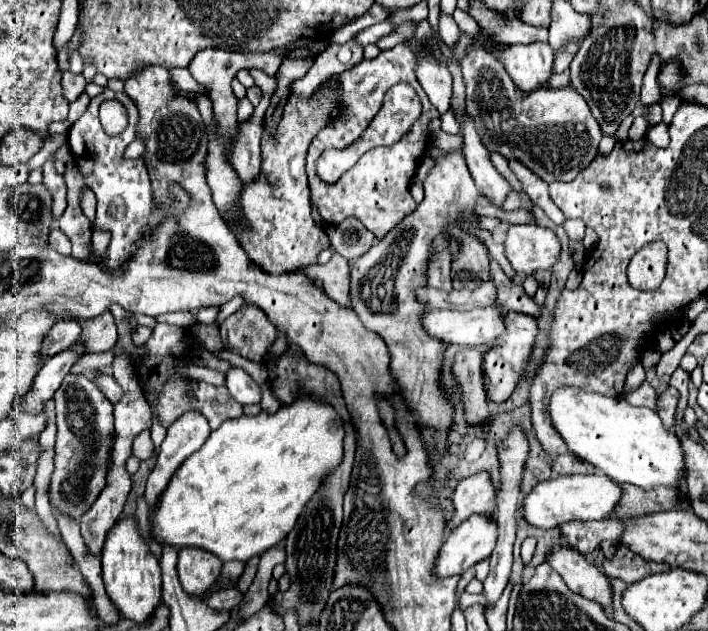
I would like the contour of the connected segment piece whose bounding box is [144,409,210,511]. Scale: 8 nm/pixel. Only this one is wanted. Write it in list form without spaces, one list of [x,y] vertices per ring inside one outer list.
[[[196,409],[186,411],[182,417],[178,417],[178,419],[168,427],[166,439],[164,439],[164,443],[162,443],[160,449],[158,449],[156,465],[154,465],[154,469],[150,471],[150,477],[148,477],[148,483],[146,483],[144,499],[146,499],[148,507],[150,507],[150,511],[154,511],[154,509],[158,507],[160,495],[164,493],[164,489],[166,489],[166,485],[170,483],[172,475],[174,475],[174,473],[178,471],[178,467],[184,463],[184,459],[188,459],[194,451],[198,451],[198,449],[206,443],[208,437],[210,437],[210,425],[208,425],[206,417],[204,417],[200,411],[196,411]]]

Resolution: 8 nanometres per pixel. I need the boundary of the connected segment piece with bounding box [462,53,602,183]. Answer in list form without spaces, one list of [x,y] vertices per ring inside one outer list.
[[[470,53],[462,61],[462,77],[466,85],[466,113],[474,119],[488,151],[496,151],[508,161],[522,161],[546,183],[570,181],[594,161],[602,129],[578,91],[536,89],[524,93],[514,85],[504,65],[488,53]]]

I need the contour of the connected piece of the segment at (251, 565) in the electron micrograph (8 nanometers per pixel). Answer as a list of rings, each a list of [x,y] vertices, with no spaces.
[[[256,556],[247,562],[244,573],[242,574],[237,584],[237,589],[241,593],[243,594],[246,593],[246,591],[248,591],[250,585],[252,584],[252,581],[257,572],[259,561],[260,561],[260,556]]]

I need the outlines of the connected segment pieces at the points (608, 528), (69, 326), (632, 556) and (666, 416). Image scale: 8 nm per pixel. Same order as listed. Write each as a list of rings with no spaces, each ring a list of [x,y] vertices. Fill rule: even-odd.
[[[620,519],[610,521],[570,521],[570,525],[562,525],[562,533],[566,541],[580,553],[594,551],[602,541],[620,541],[624,533],[624,523]]]
[[[60,319],[58,325],[54,325],[54,329],[50,329],[50,333],[46,335],[46,345],[42,347],[42,361],[47,357],[52,357],[64,349],[70,349],[70,345],[74,345],[82,333],[82,321],[80,319]]]
[[[626,545],[618,547],[618,553],[616,553],[616,557],[612,561],[604,561],[604,573],[608,577],[622,579],[628,585],[632,585],[634,581],[642,581],[644,577],[648,577],[652,573],[666,571],[666,569],[670,569],[670,565],[646,561],[638,553],[626,549]]]
[[[668,386],[668,391],[662,393],[658,397],[658,415],[662,417],[662,421],[666,421],[666,425],[674,425],[674,411],[678,405],[678,391],[671,386]]]

